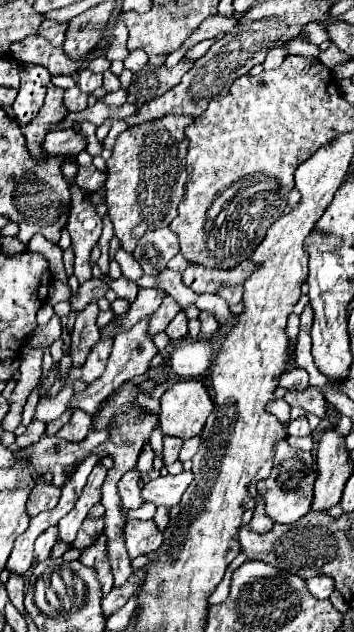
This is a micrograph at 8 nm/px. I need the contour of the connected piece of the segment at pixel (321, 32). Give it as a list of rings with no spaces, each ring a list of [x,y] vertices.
[[[314,22],[314,24],[306,26],[306,30],[302,32],[302,36],[308,36],[308,40],[310,40],[312,44],[320,46],[322,42],[330,40],[330,36],[328,36],[328,30],[326,30],[326,26],[328,26],[328,24],[330,24],[330,22],[326,22],[326,24],[322,24],[322,22]]]

